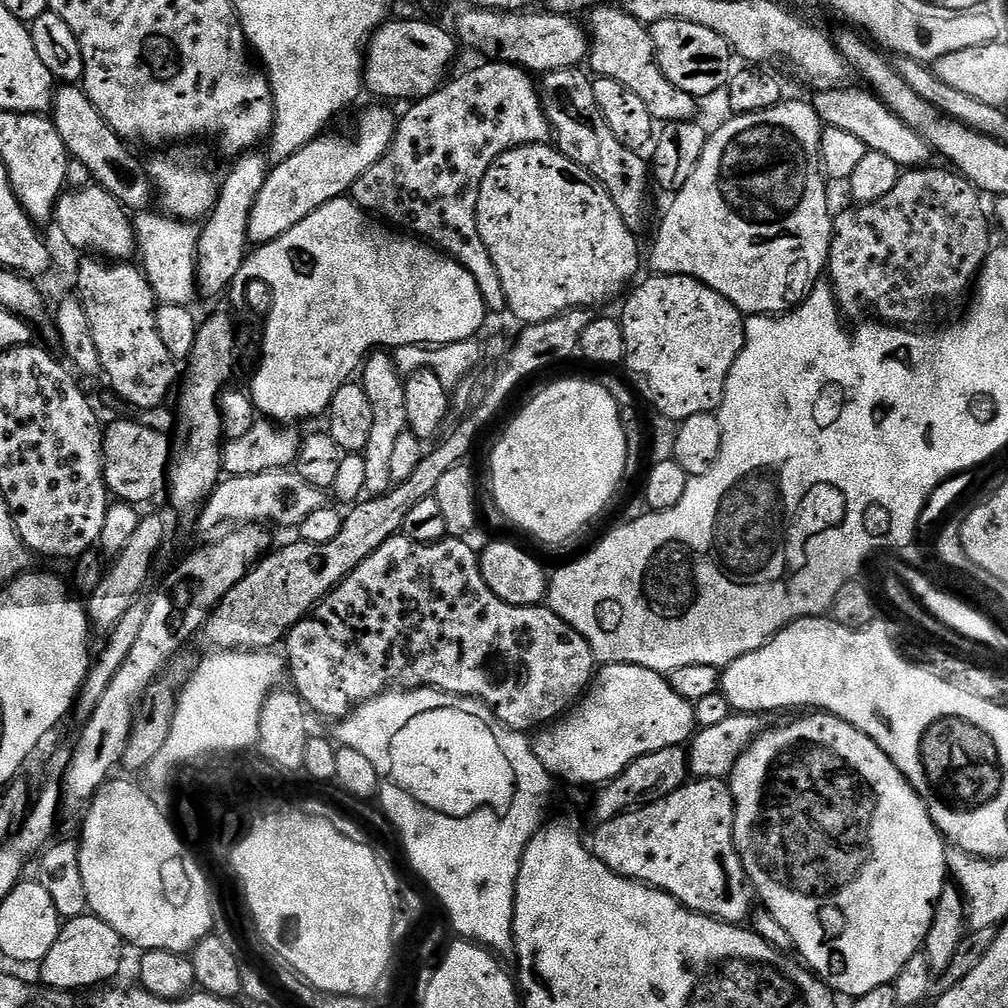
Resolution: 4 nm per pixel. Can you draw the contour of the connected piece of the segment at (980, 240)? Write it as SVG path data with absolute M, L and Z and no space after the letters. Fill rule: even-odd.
M917 166L911 170L901 171L900 177L898 178L898 182L894 182L894 190L889 190L887 194L882 194L882 198L878 198L874 202L870 202L869 204L856 204L855 206L851 206L852 208L848 208L845 212L837 211L835 213L833 222L832 222L832 241L830 242L830 250L828 251L828 267L826 269L827 279L830 281L830 287L832 289L833 294L836 296L836 304L839 306L841 313L845 317L848 316L852 320L856 320L855 322L863 321L865 318L871 317L868 316L873 312L875 319L877 321L883 322L885 324L895 324L897 326L916 326L920 319L923 318L924 315L928 312L928 307L931 306L935 300L956 300L960 295L963 294L964 291L971 289L973 287L974 281L979 277L980 269L984 267L984 263L986 262L986 258L988 257L988 253L992 251L994 247L994 241L992 241L992 232L988 229L988 220L990 224L990 216L984 213L984 204L980 199L982 199L981 193L977 190L976 187L973 186L965 176L961 176L959 172L955 170L949 170L947 167L944 168L932 168L933 166Z

